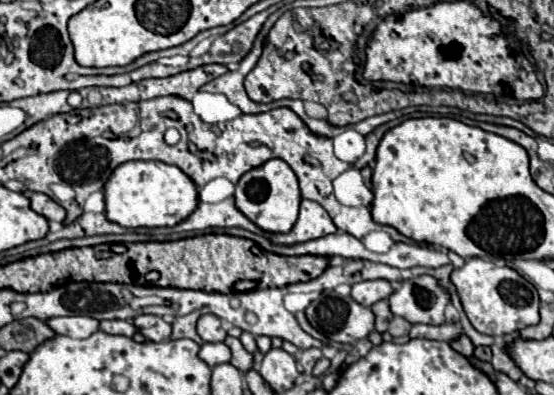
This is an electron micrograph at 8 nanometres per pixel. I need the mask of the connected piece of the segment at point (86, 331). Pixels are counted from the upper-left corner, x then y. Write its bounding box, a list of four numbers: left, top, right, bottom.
[45,315,99,339]

